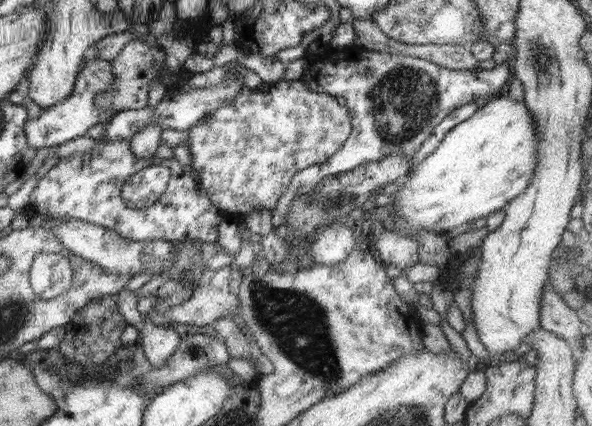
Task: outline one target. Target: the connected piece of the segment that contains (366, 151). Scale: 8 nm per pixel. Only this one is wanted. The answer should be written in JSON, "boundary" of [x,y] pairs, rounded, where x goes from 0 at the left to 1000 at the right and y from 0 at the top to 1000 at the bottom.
{"boundary":[[[601,106],[576,113],[574,124],[568,124],[564,134],[554,134],[554,143],[547,138],[524,148],[507,188],[524,207],[524,214],[554,221],[576,235],[590,256],[596,300],[581,340],[551,383],[530,387],[530,392],[520,392],[520,397],[498,406],[483,448],[476,453],[466,481],[458,491],[459,523],[465,533],[478,526],[481,500],[495,462],[517,453],[530,439],[530,432],[544,425],[549,415],[595,401],[608,387],[644,378],[657,364],[698,369],[713,336],[730,317],[733,298],[750,275],[757,275],[764,261],[787,246],[787,242],[802,239],[811,228],[836,230],[848,223],[848,204],[855,195],[860,197],[867,181],[861,150],[863,146],[858,143],[841,150],[833,162],[807,157],[797,164],[770,167],[757,157],[743,157],[738,148],[698,129],[659,129],[642,120],[625,120]]]}

